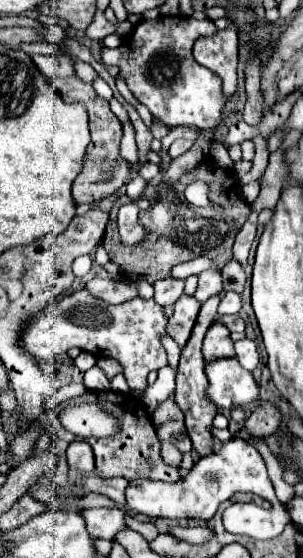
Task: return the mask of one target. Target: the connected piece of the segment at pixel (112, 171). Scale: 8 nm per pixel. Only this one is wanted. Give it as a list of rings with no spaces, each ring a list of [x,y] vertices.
[[[73,76],[73,78],[61,78],[61,80],[49,80],[53,84],[53,88],[59,92],[59,96],[65,102],[83,102],[89,114],[89,130],[91,130],[91,144],[87,148],[87,156],[85,156],[85,166],[81,170],[81,174],[77,176],[77,180],[73,182],[73,198],[77,204],[95,204],[101,198],[117,192],[123,184],[129,182],[129,164],[119,156],[119,142],[123,136],[123,128],[121,122],[117,120],[117,116],[111,112],[109,102],[103,100],[101,96],[97,96],[97,92],[93,90],[93,86],[85,84],[81,78]]]

